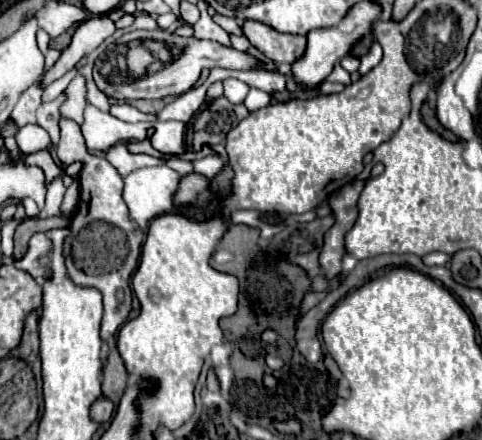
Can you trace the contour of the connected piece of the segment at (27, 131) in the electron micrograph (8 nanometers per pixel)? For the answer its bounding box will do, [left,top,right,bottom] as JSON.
[17,124,49,154]

